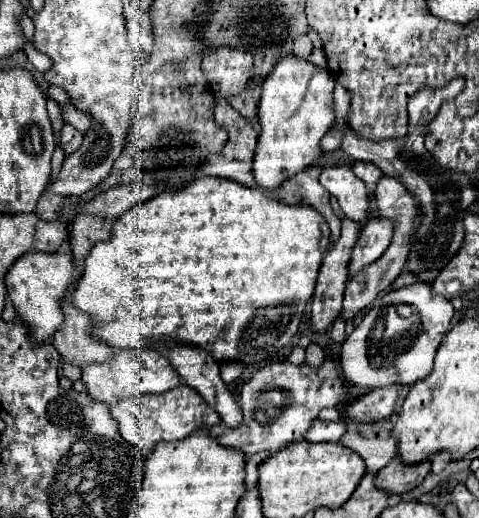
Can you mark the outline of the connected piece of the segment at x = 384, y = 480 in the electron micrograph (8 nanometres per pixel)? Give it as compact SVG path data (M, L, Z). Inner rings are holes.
M396 457L376 475L374 485L376 489L382 489L390 495L402 495L418 487L418 483L422 483L428 473L430 473L428 463L422 463L418 467L404 467Z

